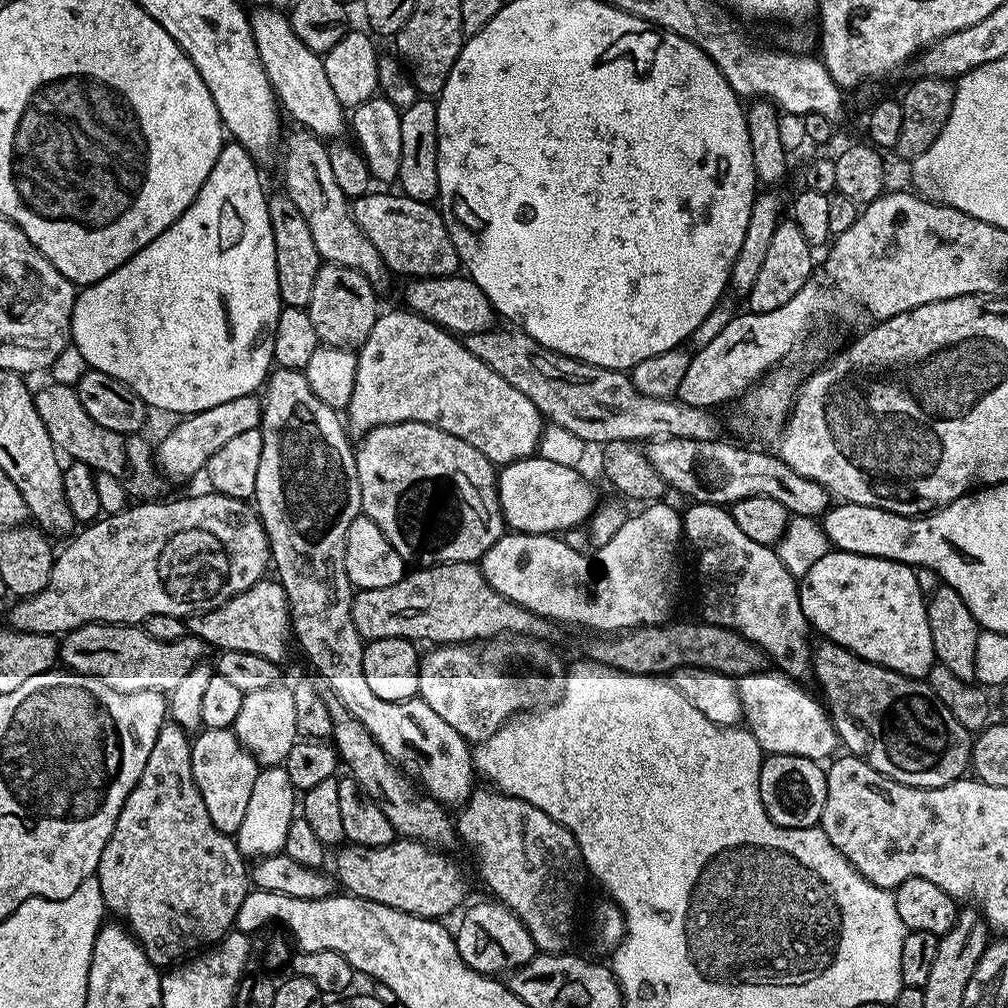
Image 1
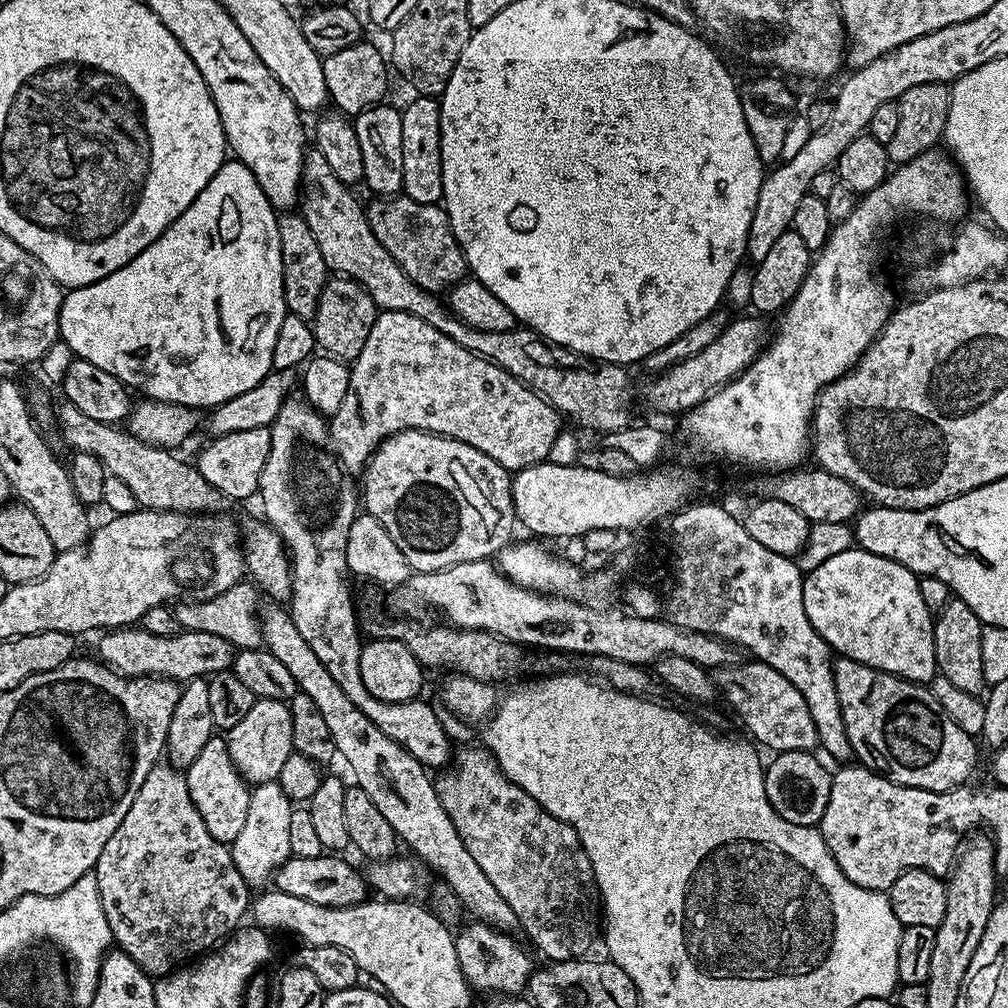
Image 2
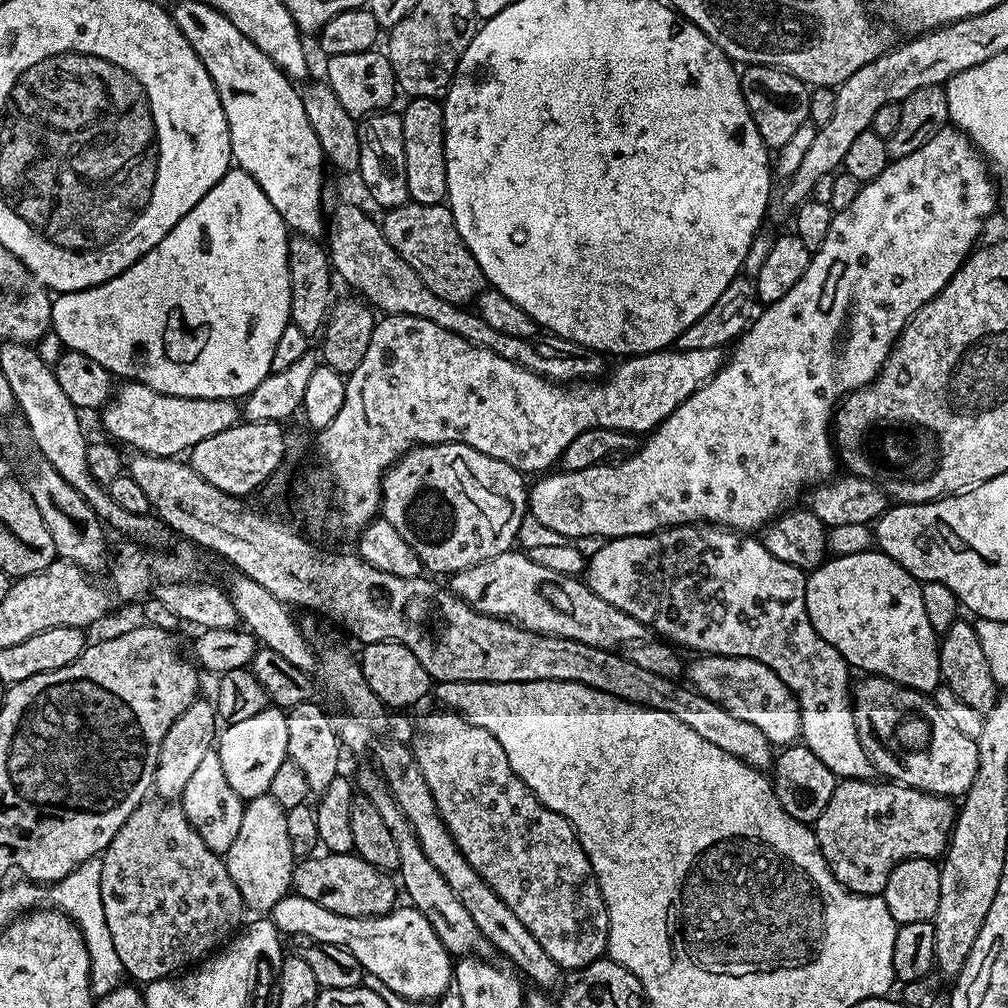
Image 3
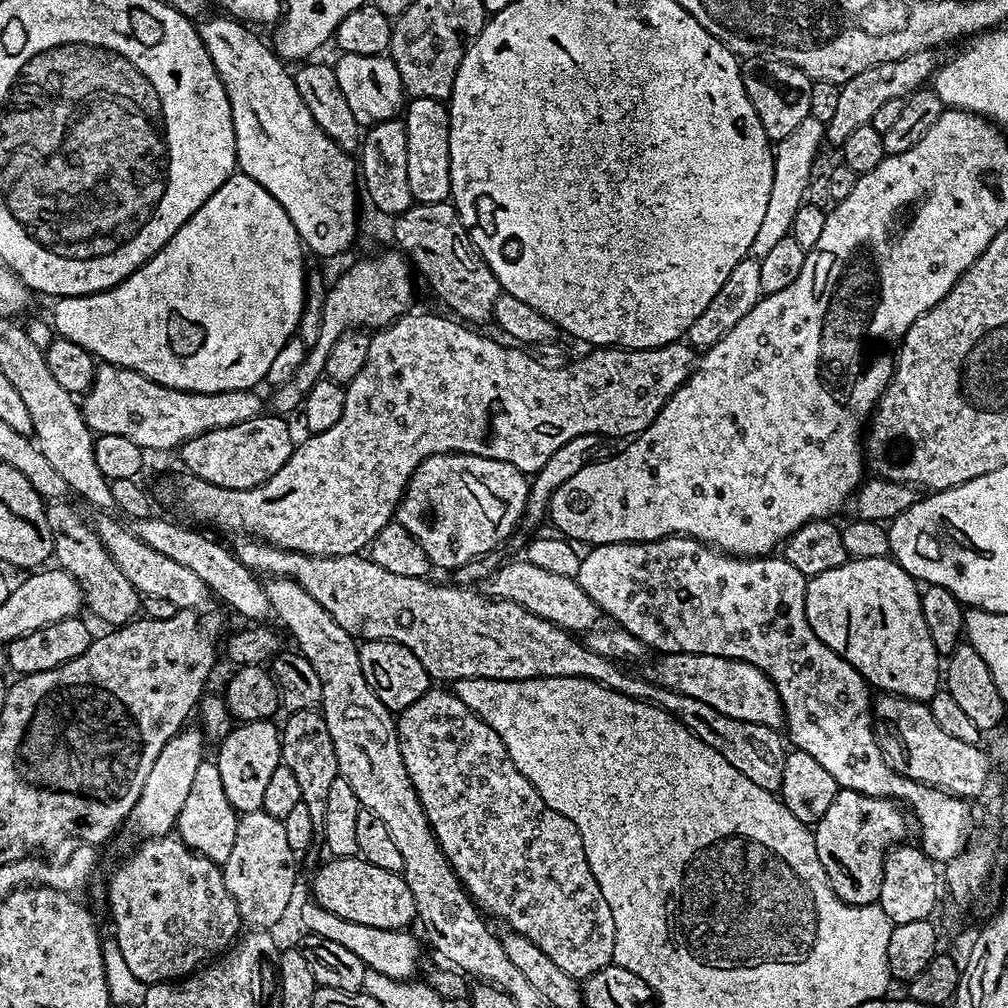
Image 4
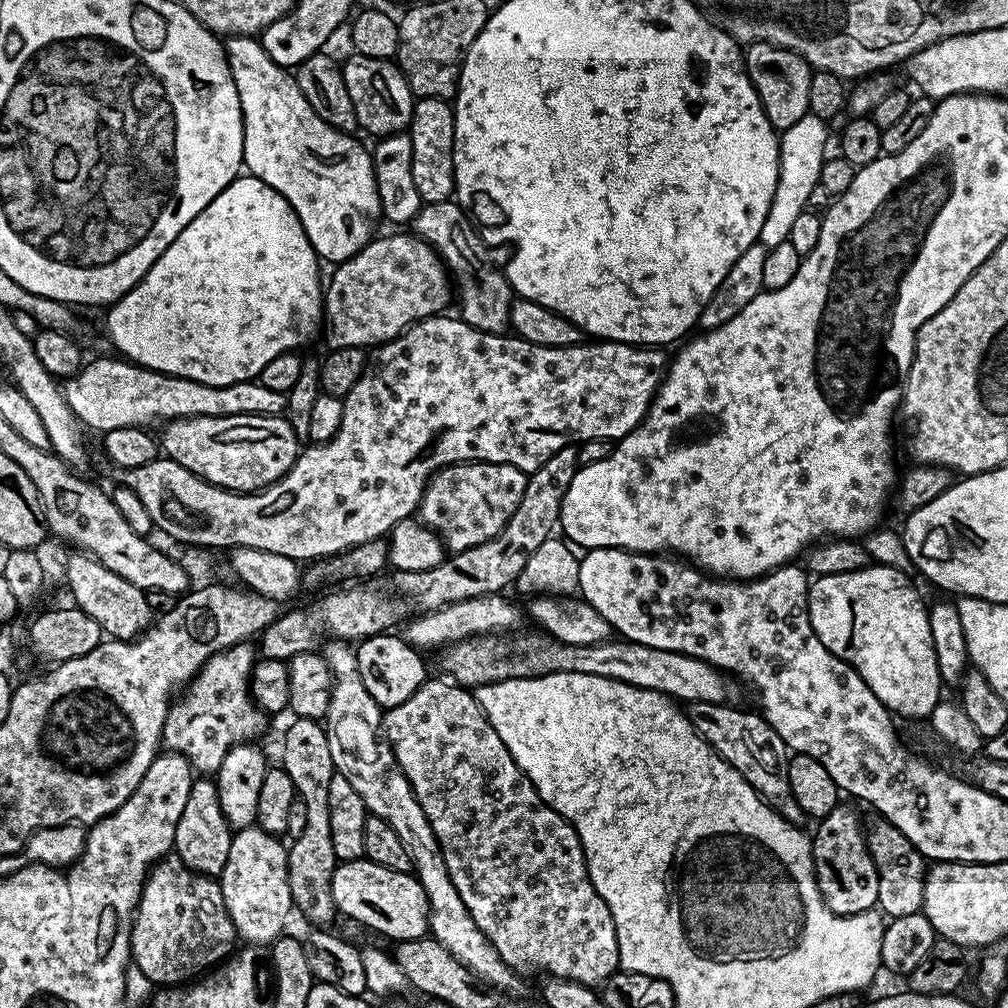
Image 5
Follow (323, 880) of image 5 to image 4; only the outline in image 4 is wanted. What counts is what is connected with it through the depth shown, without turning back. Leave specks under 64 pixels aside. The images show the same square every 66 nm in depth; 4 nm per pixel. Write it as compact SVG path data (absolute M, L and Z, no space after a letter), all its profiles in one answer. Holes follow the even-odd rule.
M307 708L288 712L286 718L288 721L280 728L280 758L294 773L300 791L300 802L305 803L310 810L314 824L320 826L323 825L326 814L326 797L330 795L330 785L340 774L334 742L330 739L330 730L319 711Z

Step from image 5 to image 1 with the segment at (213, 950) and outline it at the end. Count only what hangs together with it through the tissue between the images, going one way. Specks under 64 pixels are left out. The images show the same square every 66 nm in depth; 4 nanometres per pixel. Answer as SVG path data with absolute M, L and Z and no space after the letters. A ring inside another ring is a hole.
M166 722L158 730L154 750L146 758L146 770L118 814L95 876L101 883L105 909L122 918L146 958L157 966L175 965L197 950L216 945L233 931L238 910L250 891L250 868L235 839L210 822L206 802L202 802L194 782L192 740L177 724Z

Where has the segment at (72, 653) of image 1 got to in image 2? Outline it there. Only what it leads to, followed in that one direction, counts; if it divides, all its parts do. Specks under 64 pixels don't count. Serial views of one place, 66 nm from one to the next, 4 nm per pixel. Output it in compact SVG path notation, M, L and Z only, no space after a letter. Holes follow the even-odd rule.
M125 626L108 630L97 646L95 655L108 667L113 668L122 676L164 676L167 680L187 682L213 676L215 672L226 672L231 669L234 649L226 638L218 638L218 634L202 634L181 630L176 636L160 637L144 631L140 626Z

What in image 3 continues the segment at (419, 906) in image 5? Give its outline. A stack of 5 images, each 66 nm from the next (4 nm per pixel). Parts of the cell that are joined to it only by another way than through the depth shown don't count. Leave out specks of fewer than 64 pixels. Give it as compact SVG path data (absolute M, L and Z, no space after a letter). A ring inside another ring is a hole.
M330 852L301 859L292 870L292 888L295 895L310 898L310 902L318 902L318 906L334 910L334 914L347 916L382 916L398 904L397 881L389 873L378 871L370 866L370 862L352 852Z

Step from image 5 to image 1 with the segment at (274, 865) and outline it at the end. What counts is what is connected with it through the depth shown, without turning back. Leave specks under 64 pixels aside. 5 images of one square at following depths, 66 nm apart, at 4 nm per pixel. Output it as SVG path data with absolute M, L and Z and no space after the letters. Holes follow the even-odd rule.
M264 766L257 771L254 791L246 805L246 818L234 833L234 839L246 858L263 858L283 853L286 832L298 812L298 792L292 787L290 774L282 766Z

